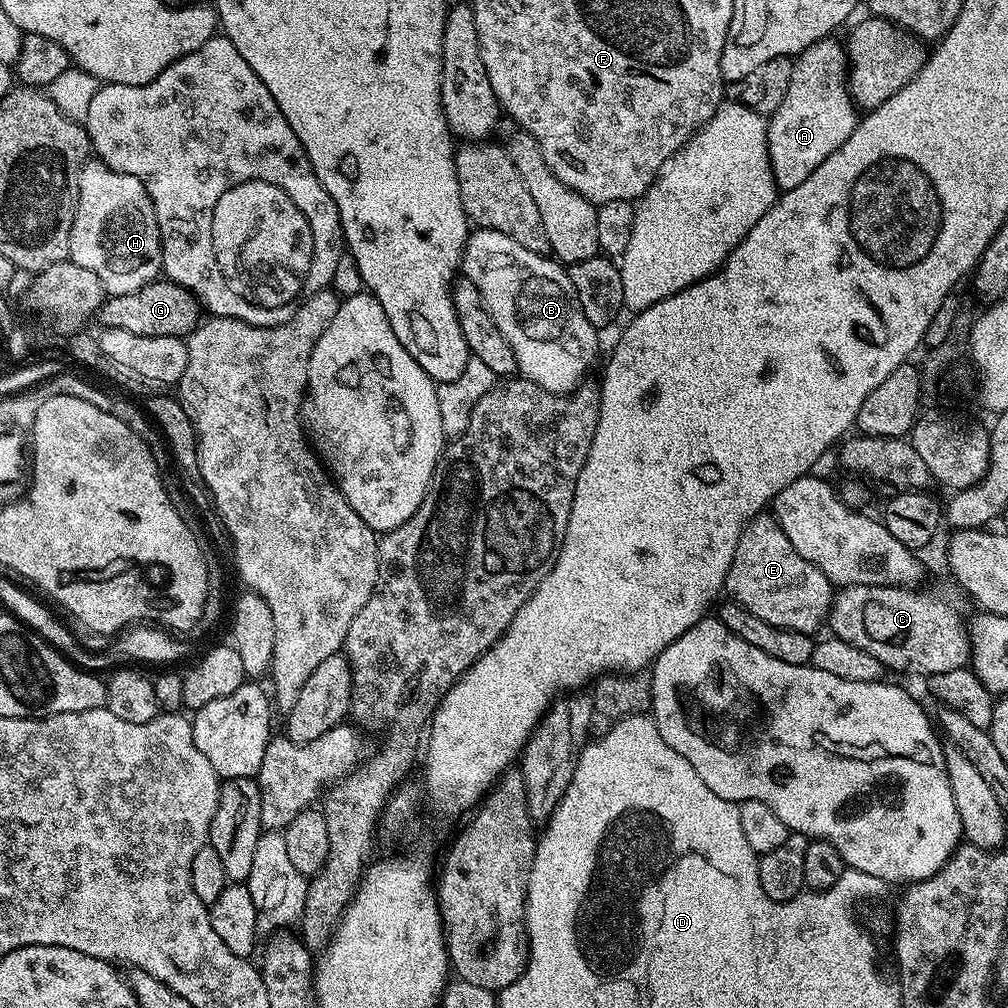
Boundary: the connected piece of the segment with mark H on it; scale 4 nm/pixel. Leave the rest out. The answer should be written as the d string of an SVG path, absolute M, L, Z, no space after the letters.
M95 158L85 163L78 178L78 206L70 230L68 259L78 266L86 266L86 270L94 270L109 297L138 291L161 275L158 218L150 194L146 194L146 186L142 186L138 178L122 174Z

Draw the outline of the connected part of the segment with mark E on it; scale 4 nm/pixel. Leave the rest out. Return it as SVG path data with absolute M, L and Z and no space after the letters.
M771 514L755 516L742 530L740 541L734 550L734 562L730 562L730 570L726 574L724 587L727 595L732 595L729 597L735 603L750 610L750 614L758 614L762 622L770 622L770 626L793 628L809 634L815 633L815 628L827 621L834 595L832 581L826 578L826 574L822 574L822 570L818 570L818 566L814 566L814 562L802 558L802 554L794 550L790 538L786 538L782 526L778 526L776 517Z

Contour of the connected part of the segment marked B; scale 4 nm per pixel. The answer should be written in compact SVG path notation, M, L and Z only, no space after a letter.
M477 227L464 247L462 274L470 278L474 286L478 286L478 294L482 294L486 310L490 310L490 318L494 318L494 326L502 330L502 338L506 338L514 350L516 367L523 379L559 396L569 395L585 383L587 376L584 375L596 360L600 340L596 337L599 336L597 328L586 322L586 314L582 314L582 306L578 306L578 298L565 265L551 255L518 246L514 238L506 238L506 234L498 230Z

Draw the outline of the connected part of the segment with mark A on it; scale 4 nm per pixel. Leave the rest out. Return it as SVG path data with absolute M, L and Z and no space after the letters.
M819 40L793 59L786 98L767 121L768 157L774 182L781 193L789 192L794 186L802 186L856 129L858 109L848 92L848 53L841 41Z

